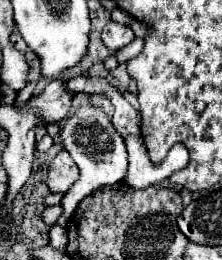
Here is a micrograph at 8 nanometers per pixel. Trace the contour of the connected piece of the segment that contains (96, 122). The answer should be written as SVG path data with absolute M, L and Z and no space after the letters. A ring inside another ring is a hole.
M85 106L85 108L79 108L71 118L67 118L65 126L63 126L63 132L57 136L57 140L63 140L63 146L65 150L71 152L75 164L79 166L81 170L81 178L77 180L77 184L73 184L73 188L65 194L63 198L63 218L59 220L59 226L65 226L69 222L69 216L73 216L77 204L89 196L93 190L101 188L101 186L111 186L111 184L117 184L121 180L125 180L127 176L127 166L129 166L129 154L127 154L127 146L125 146L125 140L115 132L111 120L107 118L107 114L103 114L99 108L93 108L93 106ZM99 138L109 138L113 144L117 142L117 146L121 146L121 150L105 150L105 148L99 148L97 140Z

